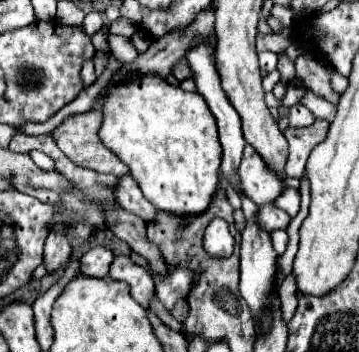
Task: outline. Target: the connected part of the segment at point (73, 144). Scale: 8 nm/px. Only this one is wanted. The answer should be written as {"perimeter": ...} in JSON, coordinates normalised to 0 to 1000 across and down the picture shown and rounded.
{"perimeter":[[[267,307],[267,313],[234,318],[234,324],[189,330],[167,358],[156,358],[156,364],[139,375],[139,386],[150,392],[150,403],[162,409],[162,420],[167,420],[212,472],[251,477],[251,483],[267,483],[267,489],[279,489],[279,494],[318,494],[318,500],[345,500],[345,494],[357,494],[357,472],[279,403],[279,392],[273,392],[273,364],[279,364],[279,352],[284,352],[284,318]]]}

